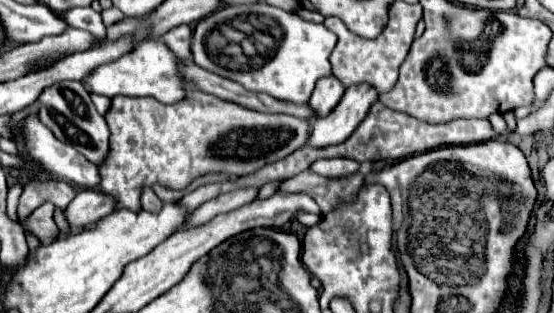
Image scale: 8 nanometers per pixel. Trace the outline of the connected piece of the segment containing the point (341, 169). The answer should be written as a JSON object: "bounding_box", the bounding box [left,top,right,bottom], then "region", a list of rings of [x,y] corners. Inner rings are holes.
{"bounding_box":[310,157,360,177],"region":[[[336,157],[336,159],[314,161],[310,171],[324,175],[324,177],[346,177],[346,175],[356,173],[358,169],[360,169],[358,161],[352,161],[352,159],[346,159],[346,157]]]}

